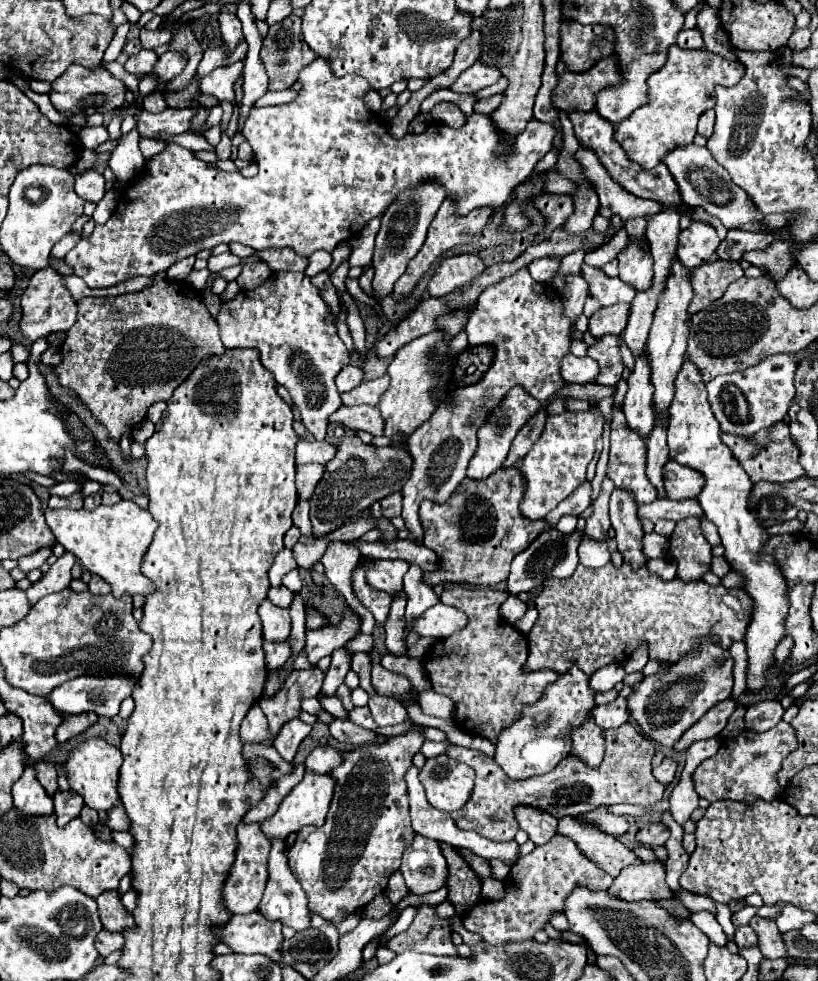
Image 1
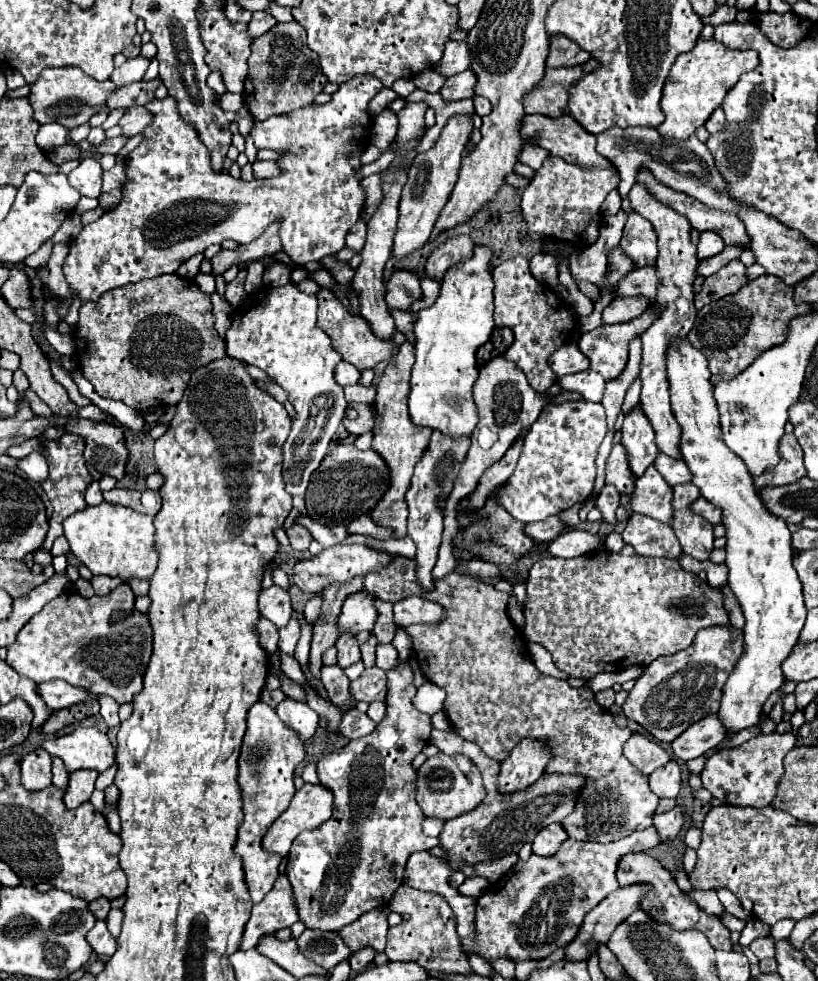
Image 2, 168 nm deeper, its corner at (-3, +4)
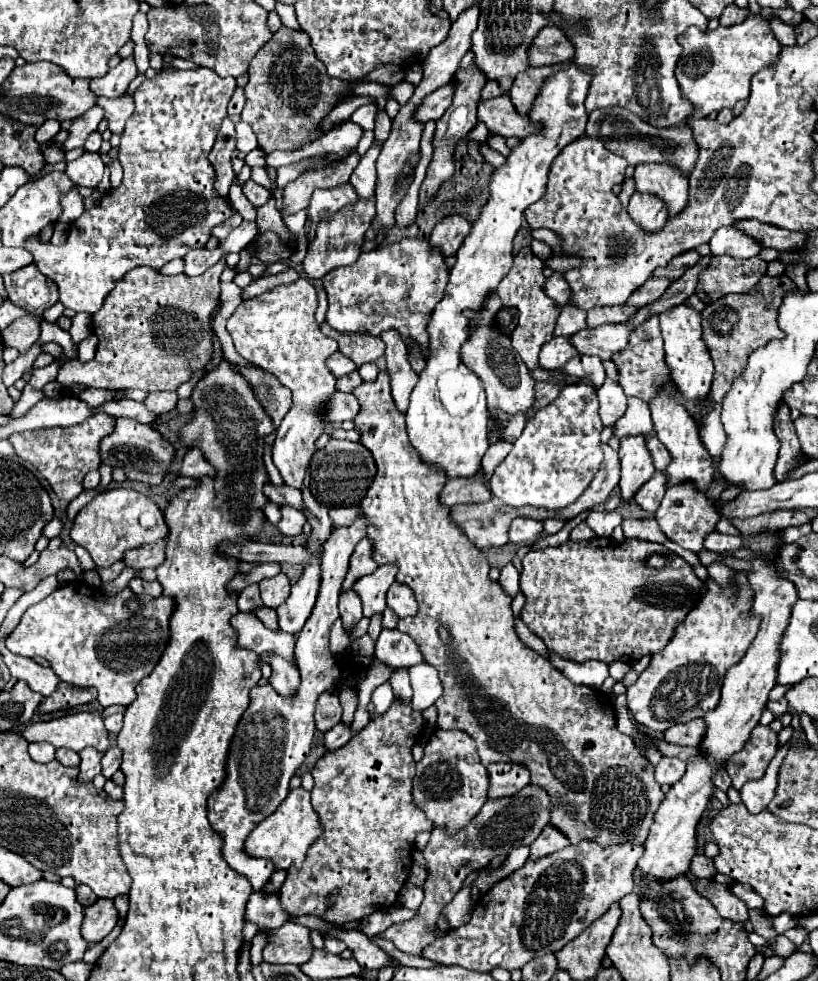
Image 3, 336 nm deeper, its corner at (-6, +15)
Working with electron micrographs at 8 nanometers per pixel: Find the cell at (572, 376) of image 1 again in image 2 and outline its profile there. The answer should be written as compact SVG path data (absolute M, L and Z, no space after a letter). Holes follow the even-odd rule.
M567 342L549 358L549 366L561 378L565 374L577 374L589 370L589 360L587 356L583 356L583 352L579 352L575 342Z

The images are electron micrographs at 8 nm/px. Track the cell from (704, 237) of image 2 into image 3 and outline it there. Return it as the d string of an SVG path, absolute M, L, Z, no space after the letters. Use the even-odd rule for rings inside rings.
M722 227L710 239L712 255L730 255L736 259L750 259L756 257L764 247L754 237L746 235L736 227Z

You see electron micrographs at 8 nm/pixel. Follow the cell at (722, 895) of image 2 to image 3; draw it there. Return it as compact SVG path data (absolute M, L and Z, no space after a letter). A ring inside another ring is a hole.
M750 909L749 920L755 932L767 940L767 942L774 941L778 934L773 929L771 916L762 914L757 909Z

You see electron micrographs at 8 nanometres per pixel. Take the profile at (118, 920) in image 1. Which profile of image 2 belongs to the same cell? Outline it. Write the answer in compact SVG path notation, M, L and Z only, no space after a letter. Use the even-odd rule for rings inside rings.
M99 898L99 900L93 900L89 902L89 910L95 914L97 920L105 920L109 910L111 910L111 902L107 898Z

